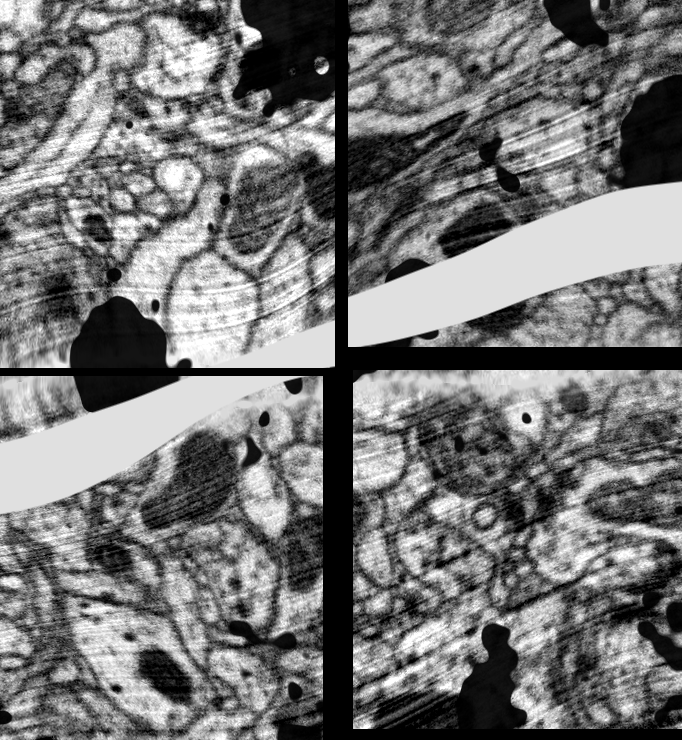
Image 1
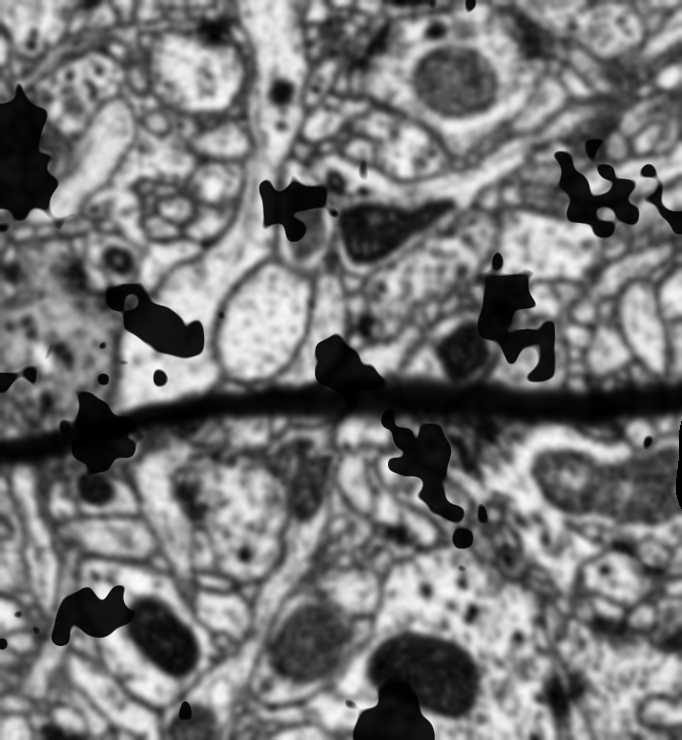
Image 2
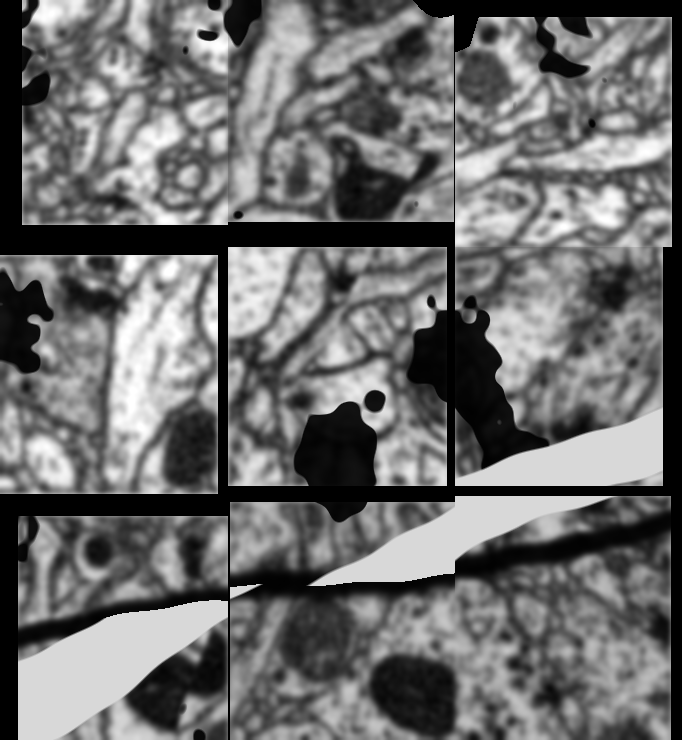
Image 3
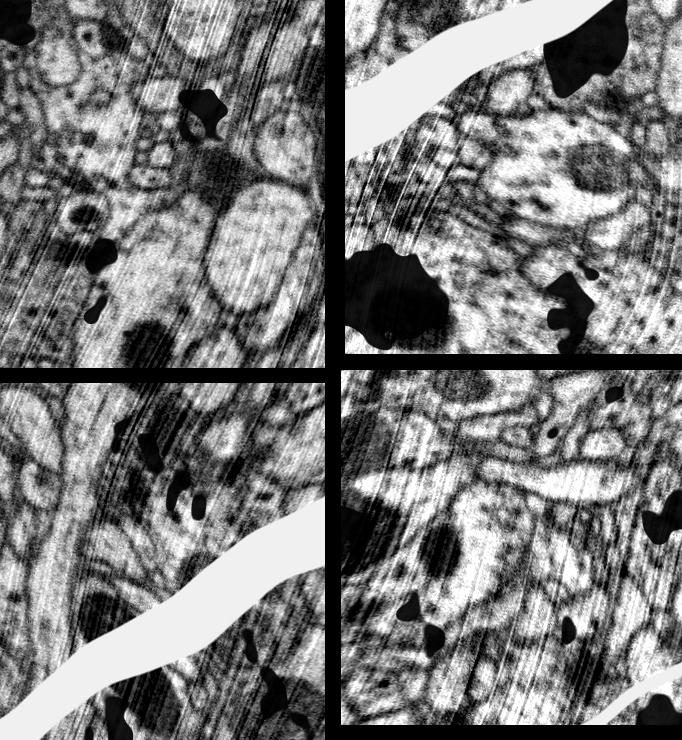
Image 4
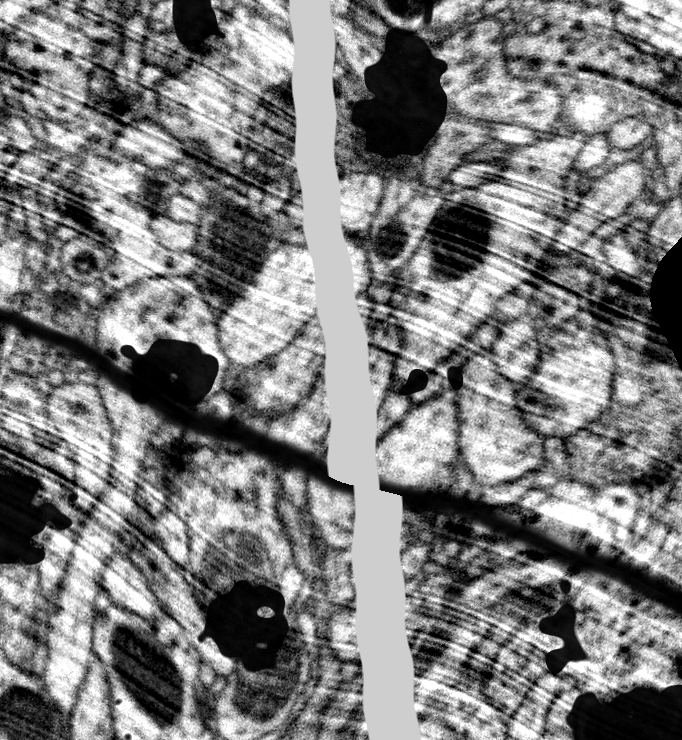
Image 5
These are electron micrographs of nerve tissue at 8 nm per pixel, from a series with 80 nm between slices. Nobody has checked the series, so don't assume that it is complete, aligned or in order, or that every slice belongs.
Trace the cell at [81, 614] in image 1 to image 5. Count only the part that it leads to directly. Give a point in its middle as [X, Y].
[161, 709]

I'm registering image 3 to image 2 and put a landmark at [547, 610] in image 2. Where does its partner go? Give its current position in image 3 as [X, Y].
[533, 612]

